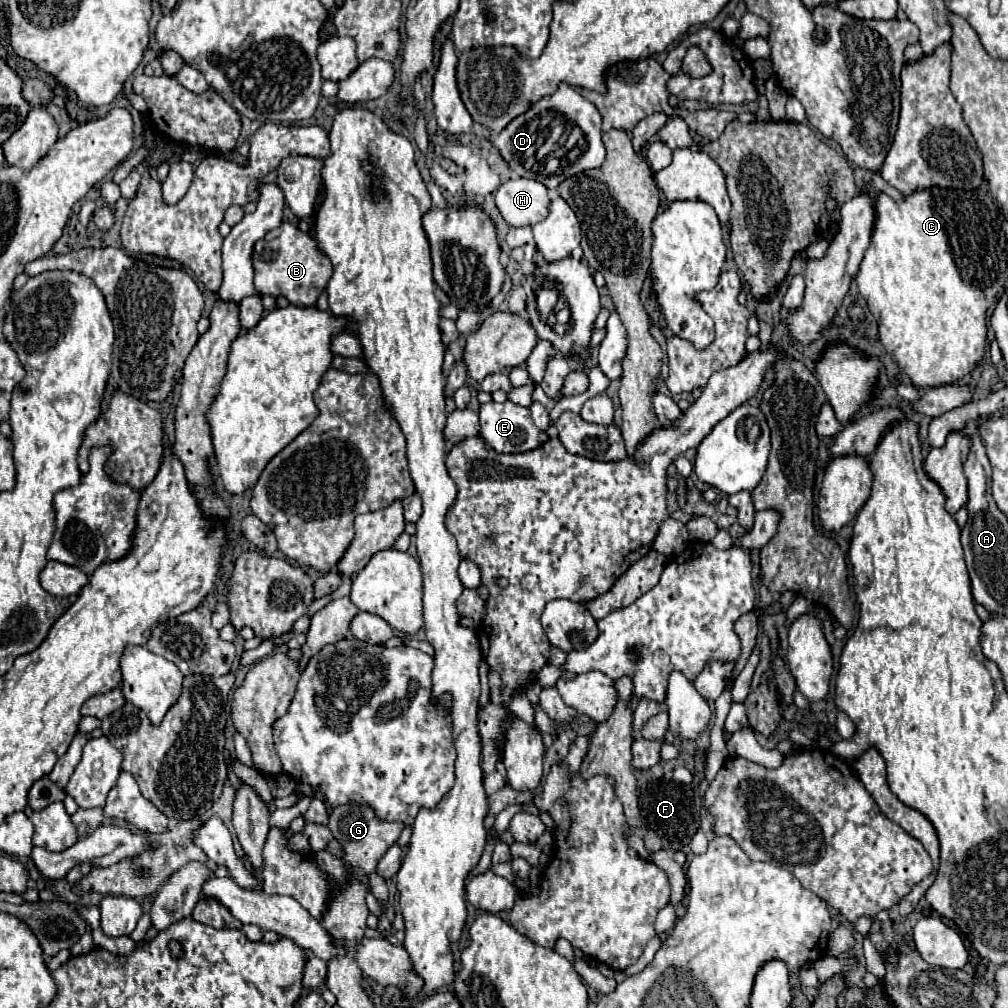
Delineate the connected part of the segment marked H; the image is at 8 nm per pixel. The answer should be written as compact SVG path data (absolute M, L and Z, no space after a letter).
M509 179L497 189L497 209L511 227L535 225L549 215L549 189L533 179Z

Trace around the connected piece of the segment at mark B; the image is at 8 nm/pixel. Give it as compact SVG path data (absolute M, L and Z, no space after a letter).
M289 221L267 233L261 241L257 241L253 251L253 267L255 267L255 289L259 295L271 297L283 295L293 305L315 305L317 297L327 287L333 275L331 261L319 251L315 237L299 231Z

